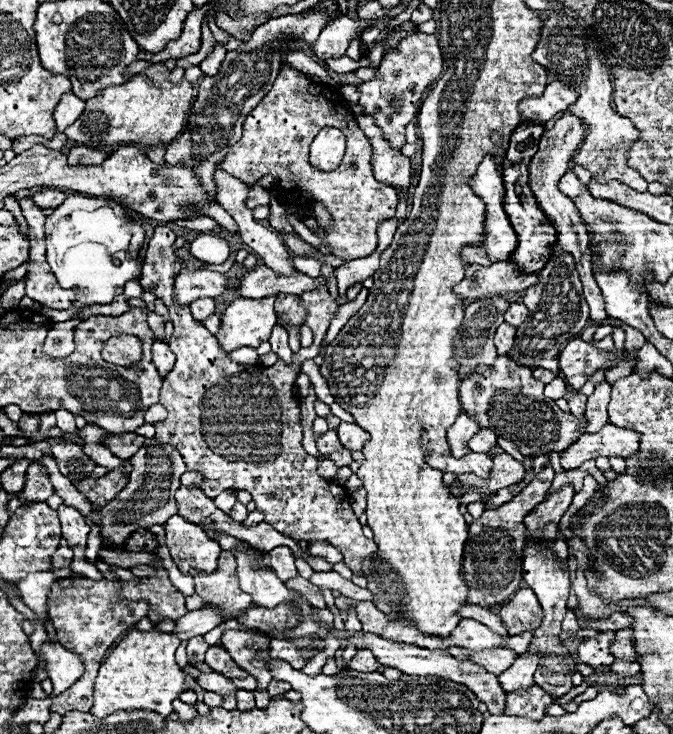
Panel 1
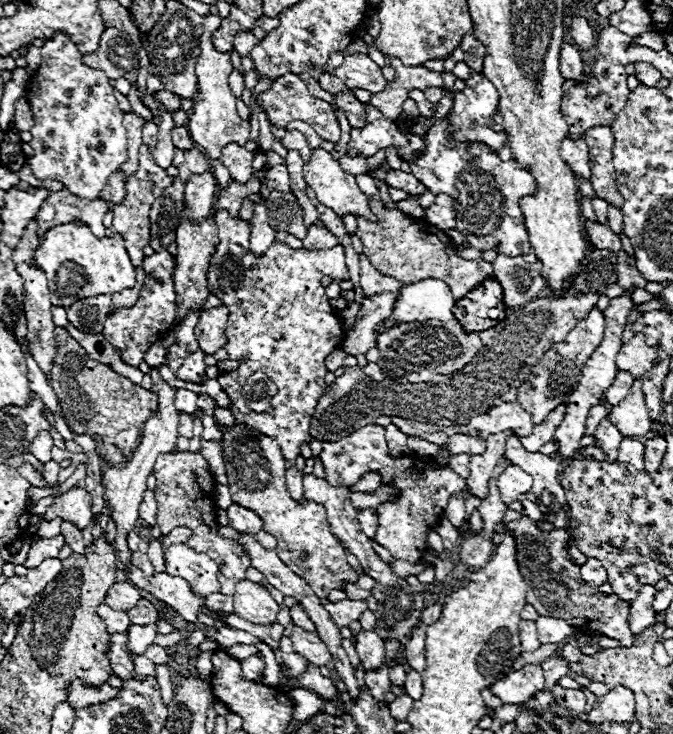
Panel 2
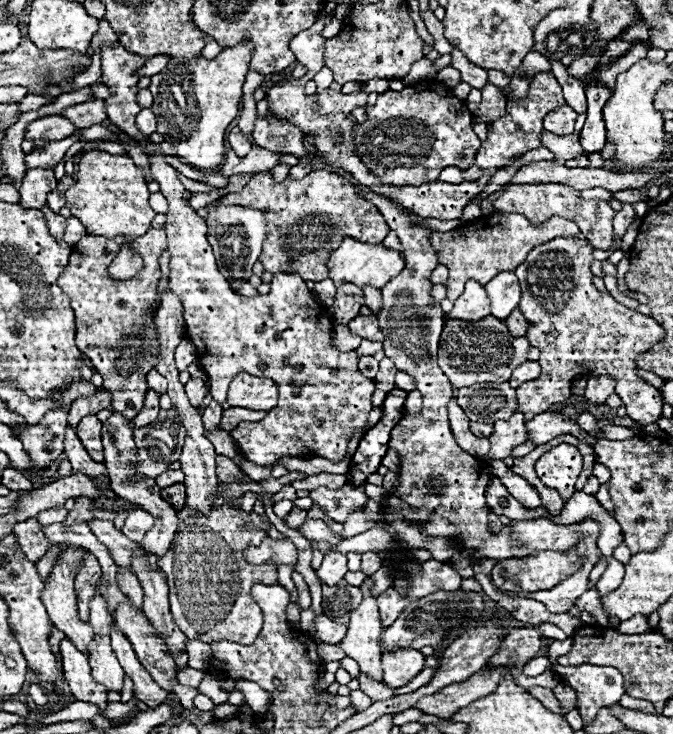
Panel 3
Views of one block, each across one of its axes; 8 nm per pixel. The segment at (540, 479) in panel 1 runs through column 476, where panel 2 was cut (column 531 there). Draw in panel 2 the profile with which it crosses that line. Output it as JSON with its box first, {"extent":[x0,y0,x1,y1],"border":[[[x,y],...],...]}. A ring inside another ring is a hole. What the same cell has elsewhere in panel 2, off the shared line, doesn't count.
{"extent":[506,516,634,646],"border":[[[522,516],[520,520],[508,522],[506,530],[516,534],[516,562],[520,562],[520,574],[524,574],[524,582],[528,582],[530,588],[526,602],[532,604],[540,616],[562,618],[570,626],[586,630],[586,634],[604,632],[608,638],[620,640],[622,646],[634,644],[634,634],[626,622],[630,616],[630,604],[620,600],[616,594],[600,592],[598,586],[580,578],[580,566],[572,564],[568,556],[568,534],[562,528],[544,532],[528,516]]]}

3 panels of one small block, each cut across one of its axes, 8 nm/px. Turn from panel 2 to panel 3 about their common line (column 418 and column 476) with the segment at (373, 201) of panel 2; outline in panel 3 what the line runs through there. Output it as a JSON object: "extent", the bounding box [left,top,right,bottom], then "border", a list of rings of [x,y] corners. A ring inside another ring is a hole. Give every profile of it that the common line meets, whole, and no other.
{"extent":[430,214,580,300],"border":[[[504,214],[482,216],[472,222],[460,224],[450,232],[434,232],[430,234],[430,244],[434,246],[434,250],[438,250],[438,262],[450,270],[446,282],[448,298],[456,300],[458,294],[462,294],[466,280],[478,280],[480,284],[486,284],[486,278],[494,278],[500,272],[514,272],[526,260],[526,254],[534,246],[550,242],[560,236],[572,238],[574,234],[580,234],[578,226],[564,218],[554,216],[540,228],[534,228],[522,214]]]}

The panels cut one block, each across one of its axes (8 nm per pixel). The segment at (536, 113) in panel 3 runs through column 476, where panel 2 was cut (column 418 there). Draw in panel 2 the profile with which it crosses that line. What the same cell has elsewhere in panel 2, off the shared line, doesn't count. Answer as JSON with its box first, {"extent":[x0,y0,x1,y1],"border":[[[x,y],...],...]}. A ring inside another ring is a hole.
{"extent":[410,116,536,256],"border":[[[444,116],[442,120],[434,122],[430,126],[430,130],[424,136],[426,148],[422,152],[414,154],[414,162],[410,162],[412,174],[416,174],[416,178],[420,178],[420,182],[424,182],[424,186],[428,186],[428,190],[436,196],[436,194],[448,194],[452,198],[452,202],[456,202],[456,214],[458,214],[458,226],[456,230],[470,242],[472,248],[478,250],[496,250],[498,254],[508,254],[508,256],[524,256],[530,250],[530,238],[528,238],[528,230],[526,230],[526,222],[524,222],[524,214],[520,210],[520,198],[528,196],[528,194],[536,194],[536,178],[532,174],[530,168],[520,166],[514,158],[510,160],[500,160],[496,150],[490,150],[488,146],[484,146],[482,142],[450,142],[448,140],[448,116]]]}

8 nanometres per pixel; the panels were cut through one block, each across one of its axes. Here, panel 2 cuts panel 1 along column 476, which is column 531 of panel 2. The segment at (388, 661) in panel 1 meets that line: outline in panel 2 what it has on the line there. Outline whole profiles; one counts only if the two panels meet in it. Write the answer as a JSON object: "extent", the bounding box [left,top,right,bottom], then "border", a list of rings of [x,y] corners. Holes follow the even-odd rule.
{"extent":[490,664,544,704],"border":[[[528,664],[522,670],[510,672],[500,682],[490,686],[490,692],[504,704],[524,704],[528,698],[544,690],[544,670],[540,664]]]}

